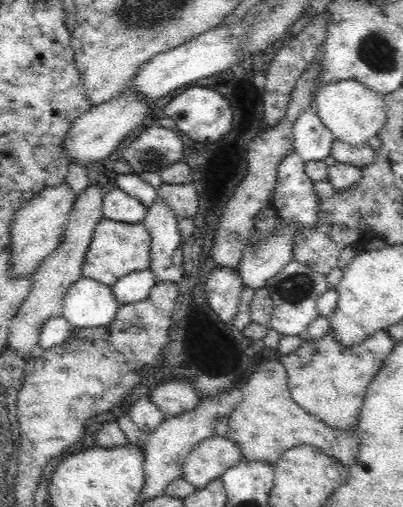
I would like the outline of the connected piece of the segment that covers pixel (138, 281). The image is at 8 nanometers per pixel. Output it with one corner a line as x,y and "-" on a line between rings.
139,270
119,278
111,289
120,305
133,304
148,297
150,290
158,284
157,279
155,272

